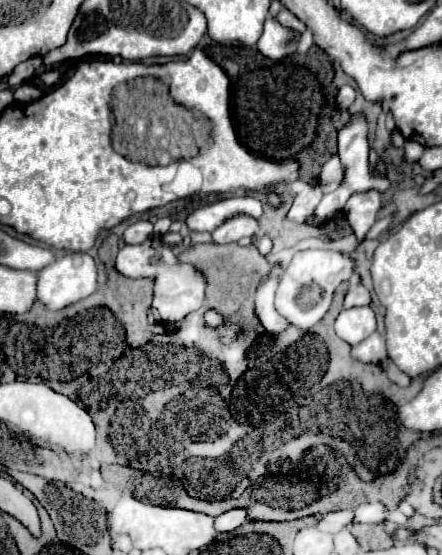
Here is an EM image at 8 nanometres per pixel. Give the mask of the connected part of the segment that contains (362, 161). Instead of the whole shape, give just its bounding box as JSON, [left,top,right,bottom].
[321,116,393,204]

